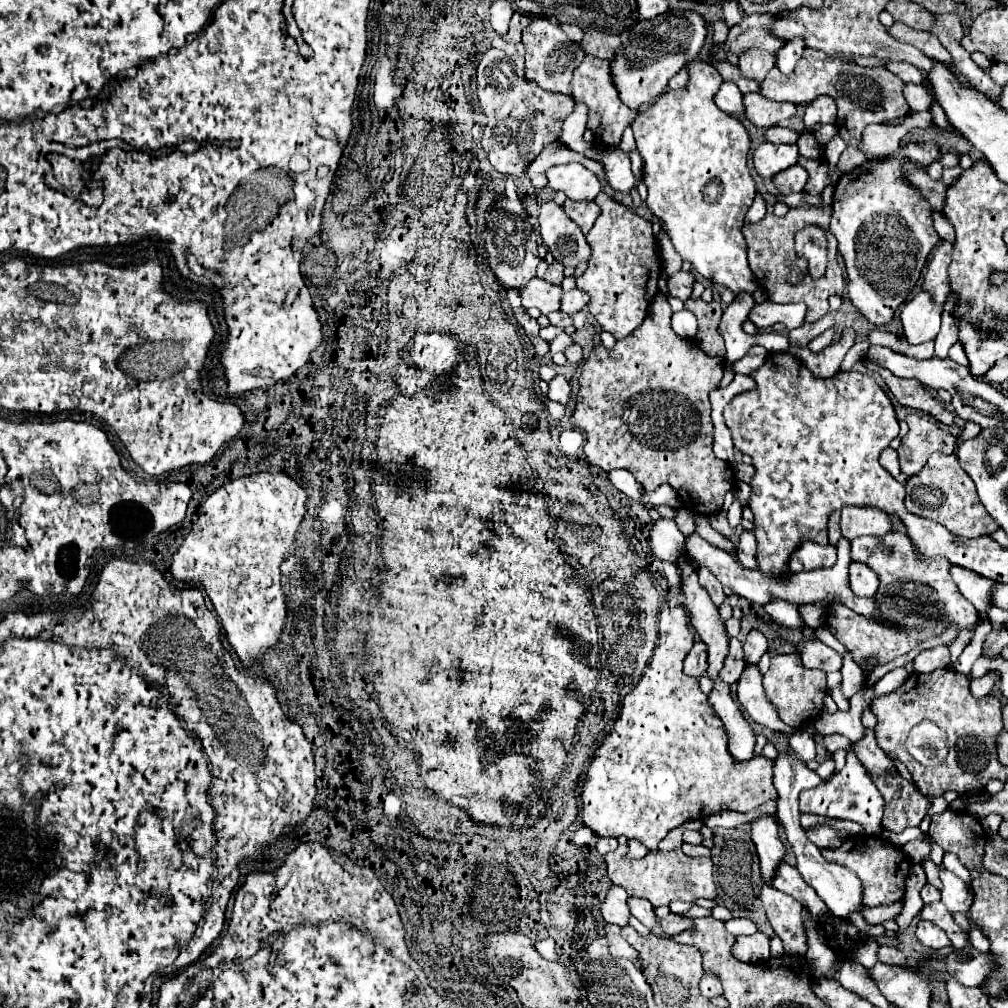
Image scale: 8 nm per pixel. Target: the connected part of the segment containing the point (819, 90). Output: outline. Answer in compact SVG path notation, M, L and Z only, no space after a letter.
M805 50L793 74L785 76L777 68L771 68L767 78L761 82L761 94L777 102L811 102L821 94L829 94L839 108L839 120L843 120L843 132L839 136L847 146L859 148L863 138L863 128L869 124L887 124L891 120L901 120L907 116L907 100L903 88L897 84L903 82L897 74L887 68L869 68L859 66L849 60L839 60L823 54L821 50Z

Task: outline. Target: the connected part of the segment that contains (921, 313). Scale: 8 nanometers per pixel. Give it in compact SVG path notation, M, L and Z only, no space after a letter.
M919 292L917 296L913 296L901 312L905 338L911 344L933 340L941 326L941 312L943 306L935 304L927 292Z

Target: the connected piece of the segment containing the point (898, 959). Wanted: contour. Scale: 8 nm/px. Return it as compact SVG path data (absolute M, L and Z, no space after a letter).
M883 946L879 950L879 960L885 962L885 964L901 964L901 966L907 964L905 962L905 956L897 948L887 948L887 946Z

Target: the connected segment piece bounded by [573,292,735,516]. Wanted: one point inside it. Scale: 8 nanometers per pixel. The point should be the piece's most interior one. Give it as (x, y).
(644, 405)

